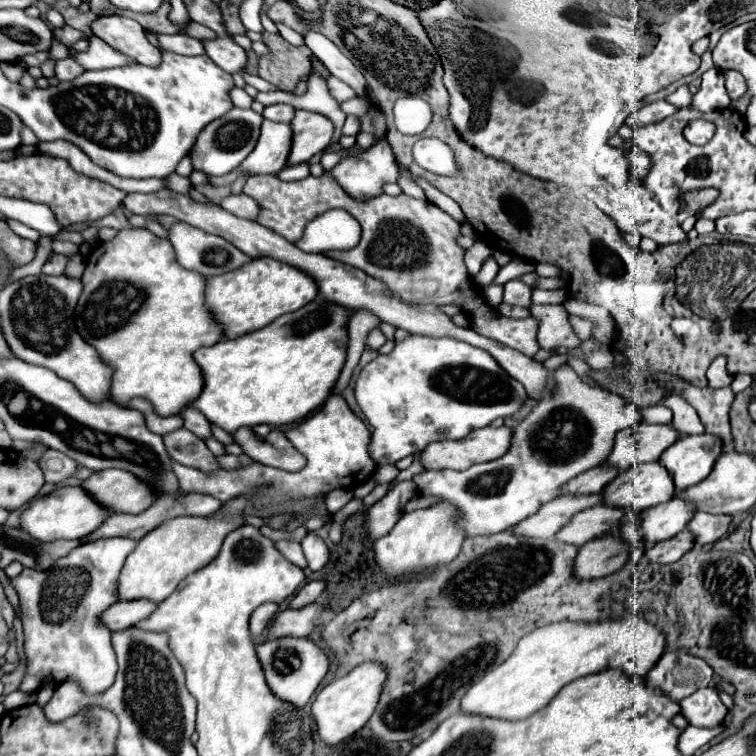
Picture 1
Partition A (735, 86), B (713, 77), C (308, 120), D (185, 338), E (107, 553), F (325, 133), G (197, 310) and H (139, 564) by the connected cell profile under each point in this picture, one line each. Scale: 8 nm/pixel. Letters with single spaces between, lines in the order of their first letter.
A
B
C F
D G
E
H

